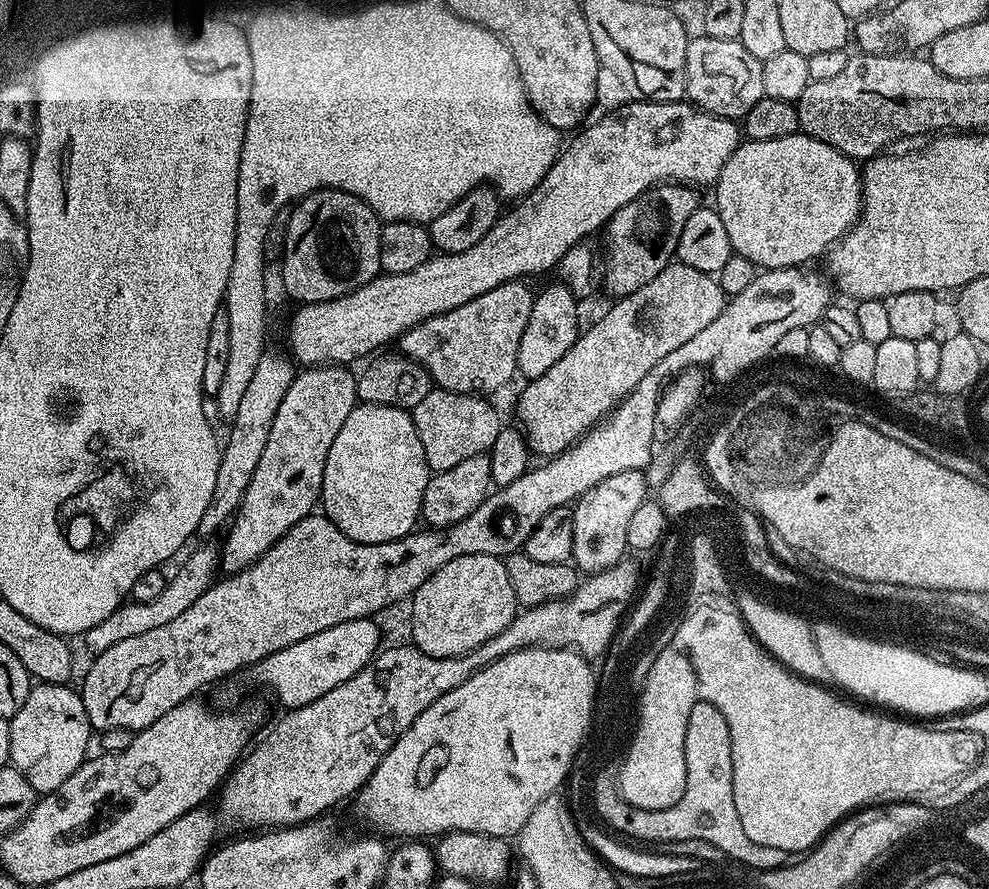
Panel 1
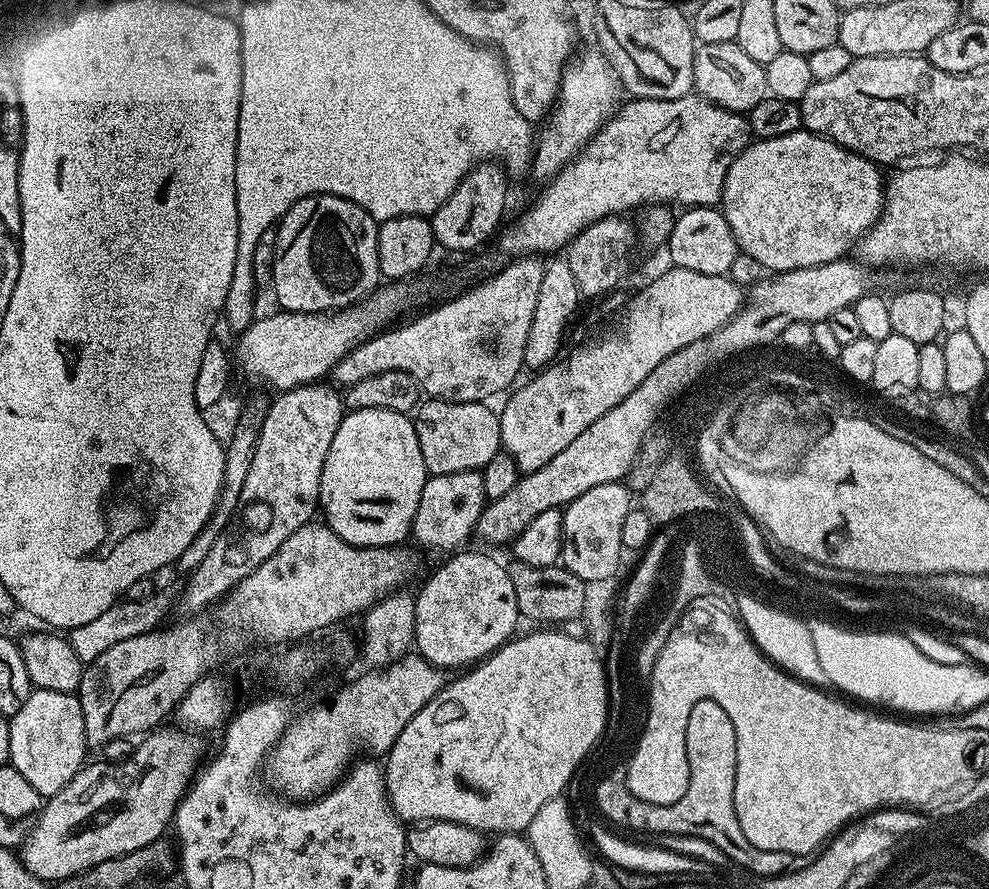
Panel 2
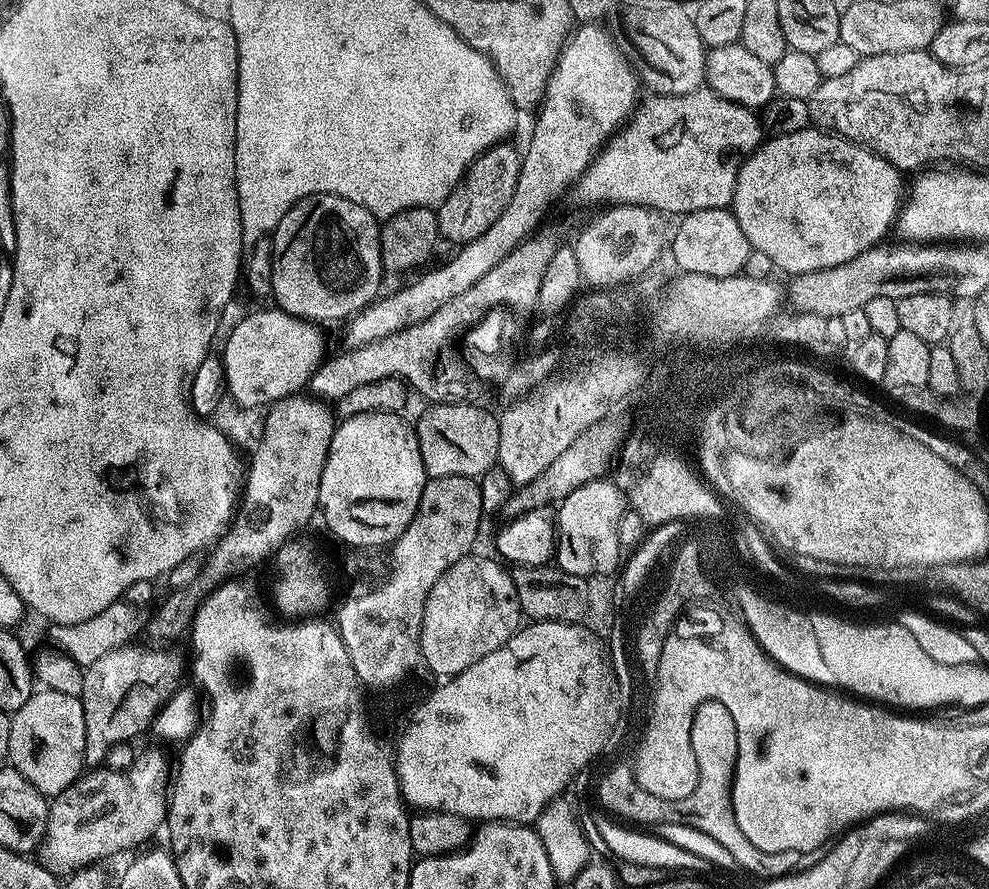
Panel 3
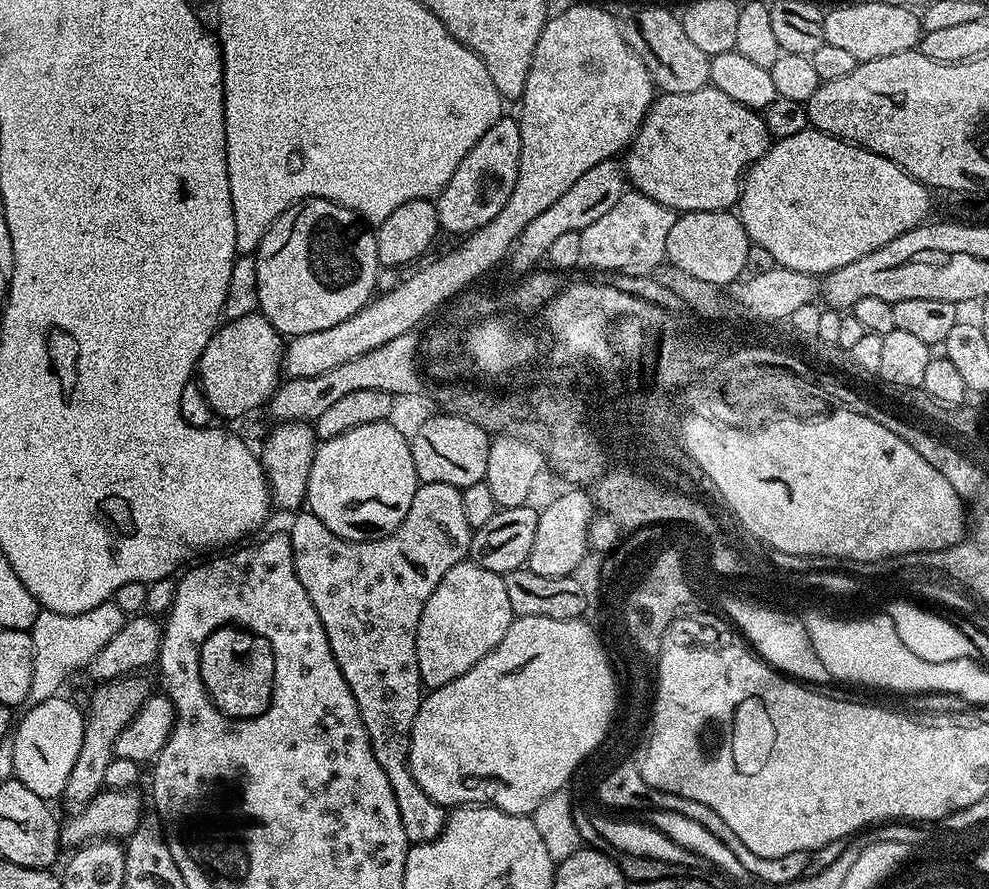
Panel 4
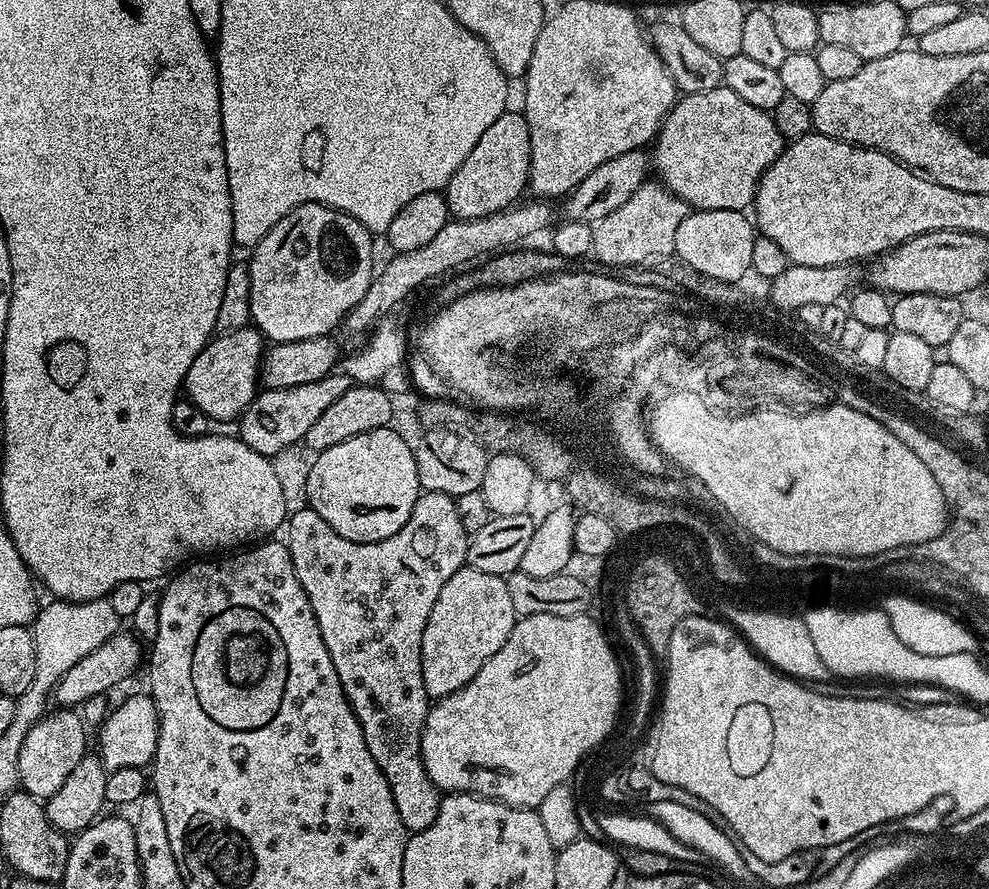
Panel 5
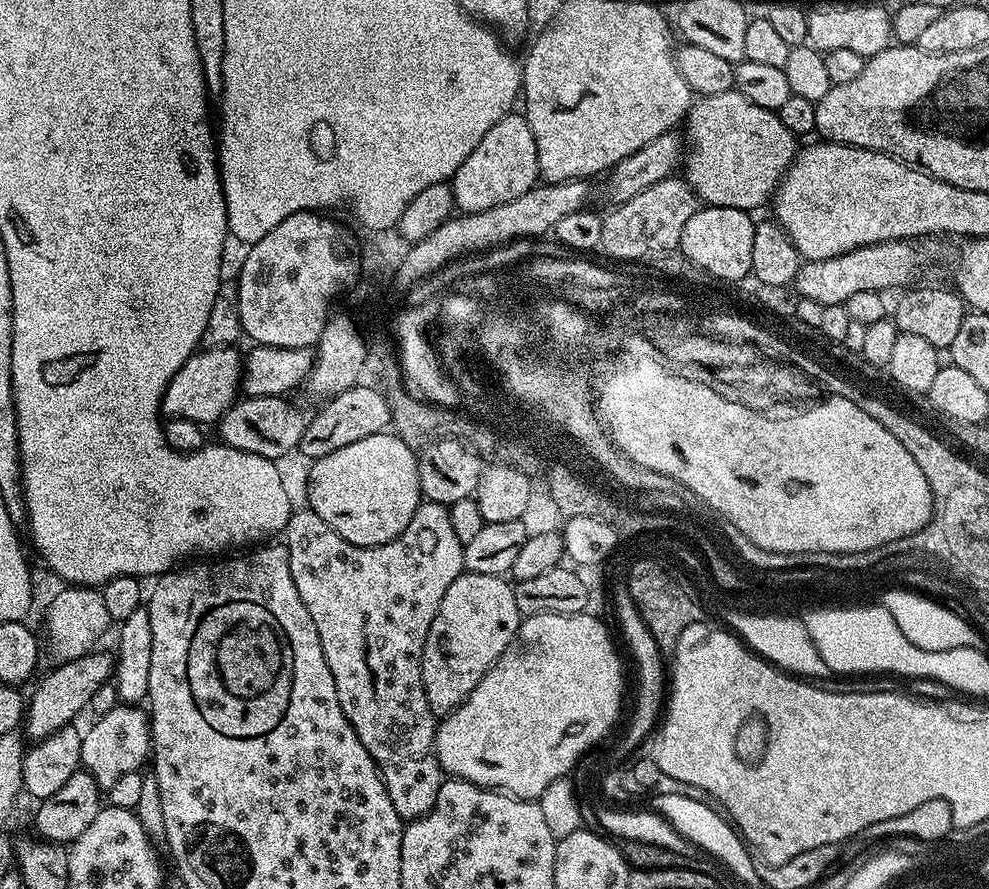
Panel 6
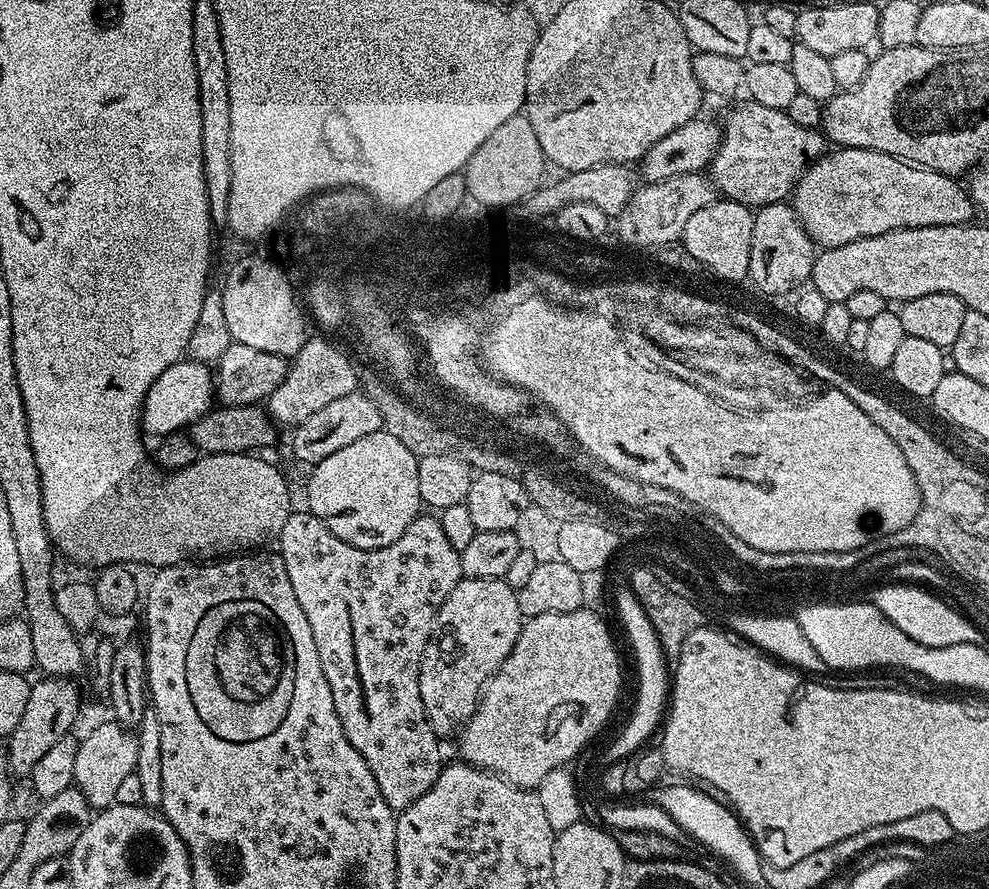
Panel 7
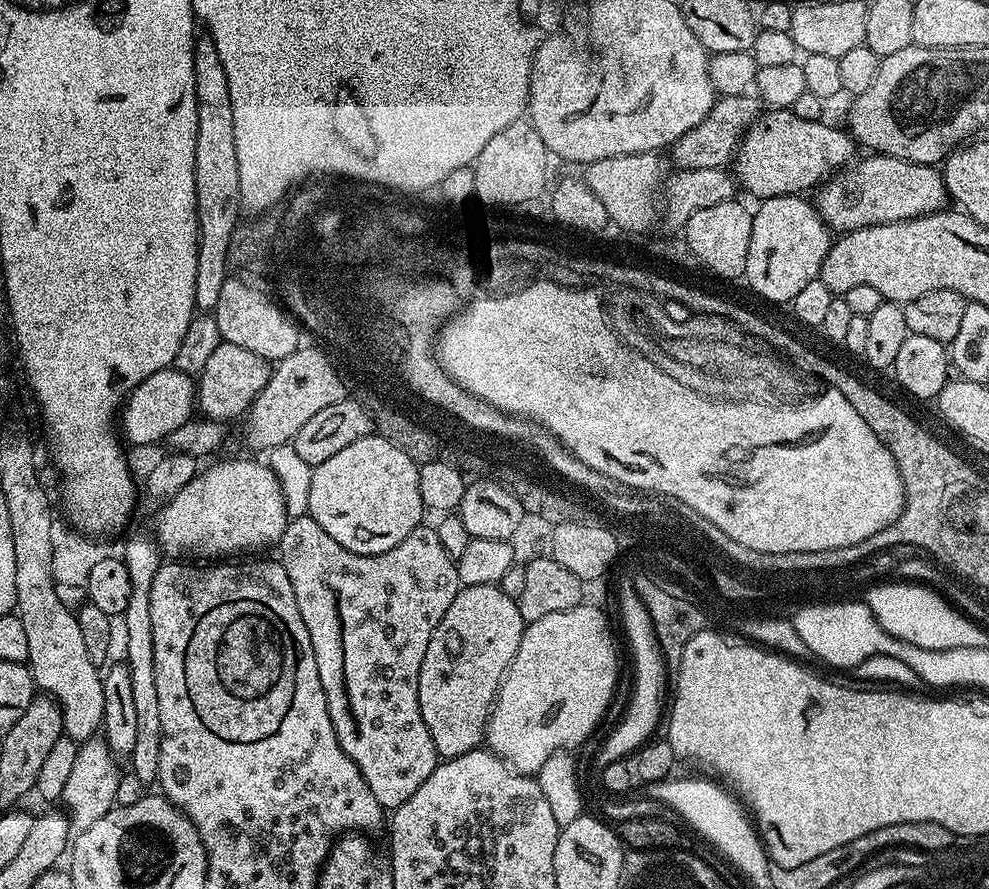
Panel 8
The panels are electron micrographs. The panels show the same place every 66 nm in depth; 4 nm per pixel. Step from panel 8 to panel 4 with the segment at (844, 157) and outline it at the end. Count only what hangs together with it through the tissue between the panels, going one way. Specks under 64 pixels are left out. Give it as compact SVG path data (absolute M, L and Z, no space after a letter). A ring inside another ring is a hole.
M705 86L693 92L666 92L657 95L653 99L647 115L644 116L644 121L640 124L639 130L636 131L636 136L632 139L622 163L627 179L635 191L646 194L646 198L654 198L654 202L662 202L662 206L671 208L677 214L686 212L726 212L737 207L742 181L754 161L762 158L762 154L768 148L769 143L770 137L766 130L766 122L757 109L748 108L742 102L734 102L734 98L730 98L730 94L722 94L722 90Z

